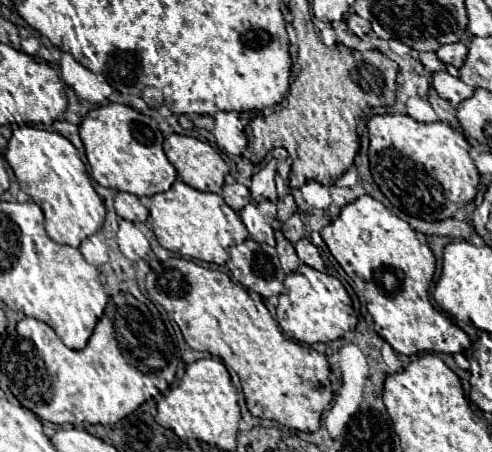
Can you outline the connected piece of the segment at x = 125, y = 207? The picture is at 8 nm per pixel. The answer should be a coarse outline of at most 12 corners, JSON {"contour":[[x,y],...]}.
{"contour":[[117,193],[115,211],[143,223],[149,211],[131,193]]}

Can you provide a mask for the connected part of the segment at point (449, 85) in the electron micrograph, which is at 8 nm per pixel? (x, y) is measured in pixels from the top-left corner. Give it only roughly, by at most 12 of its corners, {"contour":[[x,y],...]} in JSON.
{"contour":[[447,71],[433,75],[433,87],[453,107],[475,93]]}

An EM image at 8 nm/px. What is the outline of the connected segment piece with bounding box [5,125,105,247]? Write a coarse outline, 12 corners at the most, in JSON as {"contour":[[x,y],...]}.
{"contour":[[13,129],[5,159],[79,247],[105,221],[85,163],[55,131]]}

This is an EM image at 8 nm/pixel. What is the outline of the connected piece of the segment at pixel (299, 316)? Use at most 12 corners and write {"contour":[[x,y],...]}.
{"contour":[[301,265],[285,277],[277,323],[313,345],[353,331],[337,277]]}

